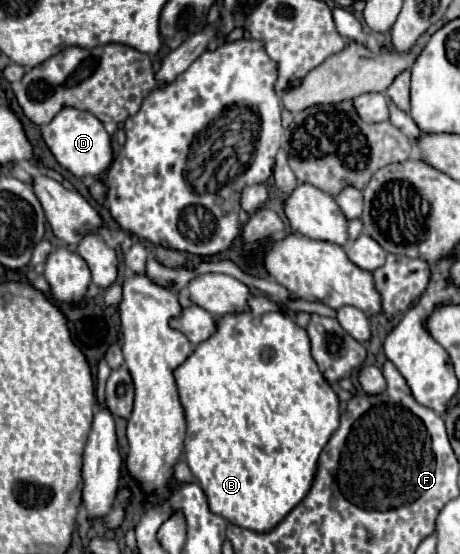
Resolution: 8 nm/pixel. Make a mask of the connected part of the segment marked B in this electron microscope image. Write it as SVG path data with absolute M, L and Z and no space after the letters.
M251 298L249 306L251 312L223 316L217 332L199 344L173 374L187 418L185 460L209 500L209 510L231 524L265 534L313 486L319 454L339 424L339 396L311 358L307 332L293 322L285 308L269 298Z

